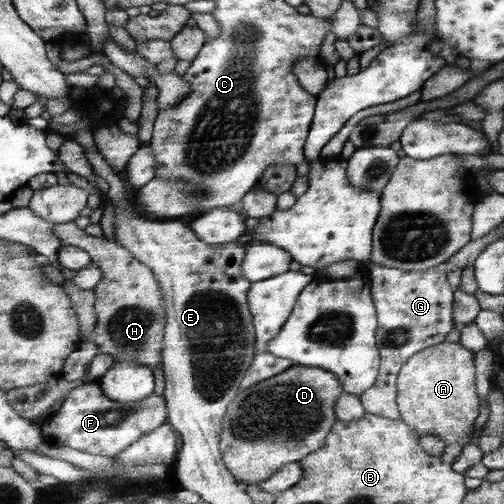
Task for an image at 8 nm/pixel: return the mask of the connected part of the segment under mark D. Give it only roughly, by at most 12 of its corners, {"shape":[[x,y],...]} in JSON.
{"shape":[[295,364],[240,391],[222,456],[259,485],[319,451],[345,392]]}

